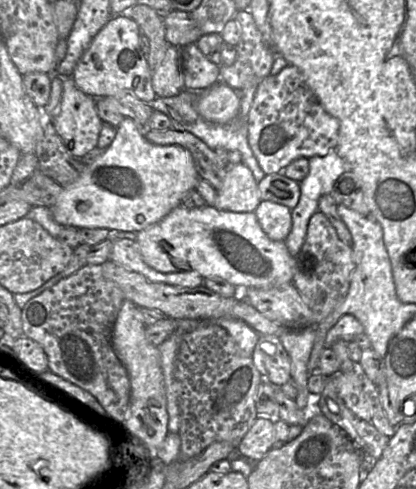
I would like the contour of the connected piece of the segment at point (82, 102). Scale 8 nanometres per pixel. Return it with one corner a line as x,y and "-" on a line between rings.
64,77
62,81
62,99
56,115
51,119
58,136
74,157
83,157
97,148
103,121
99,117
96,99
83,93
72,77

